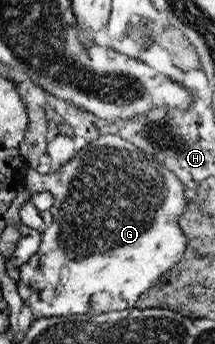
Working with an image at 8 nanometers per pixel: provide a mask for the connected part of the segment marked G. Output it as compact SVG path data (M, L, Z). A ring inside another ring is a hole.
M102 135L98 145L96 143L86 145L82 151L74 154L55 172L50 173L50 175L40 175L35 169L28 169L26 173L26 187L31 195L40 193L42 190L49 191L53 195L54 201L49 209L49 212L53 215L53 222L41 232L38 252L19 267L20 279L17 283L19 296L27 303L27 308L33 309L33 319L52 316L75 316L76 314L103 314L134 307L138 297L148 291L150 287L154 287L160 281L160 277L180 261L180 257L182 257L182 253L186 249L186 236L178 223L179 217L186 211L186 205L188 205L182 183L156 157L150 157L148 153L144 155L138 147L134 147L126 139L120 139L118 135Z

